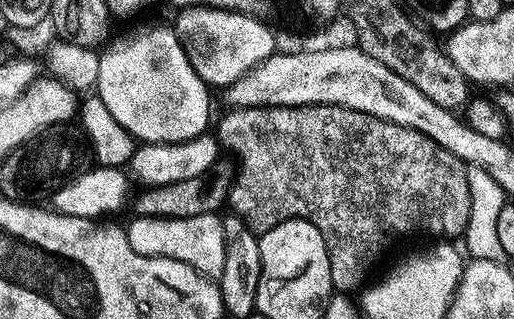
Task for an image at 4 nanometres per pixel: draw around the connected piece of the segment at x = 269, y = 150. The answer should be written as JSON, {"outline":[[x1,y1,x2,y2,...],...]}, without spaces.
{"outline":[[295,106,294,108,250,108,249,110,227,111,228,115,220,122,220,134,218,141,225,151,240,157,240,175,236,182,230,186,230,206,235,217,243,220,247,226,257,235,269,234,278,224,289,222,297,218,303,222,314,224,318,232,322,232,322,240,326,240,326,248,330,256,330,272,332,273,332,289,341,295,351,295,351,290,359,291,369,281,372,274,372,265,384,254,387,246,392,246,396,238,408,238,411,234,429,234,432,240,456,240,463,239,468,232,470,224,470,212,472,211,472,197,470,196,470,180,468,179,469,167,465,166,458,156,446,152,430,136,422,132,414,132,410,128,402,128,398,124,390,124,386,120,378,120,374,116,366,116,362,112,347,110,341,106]]}

